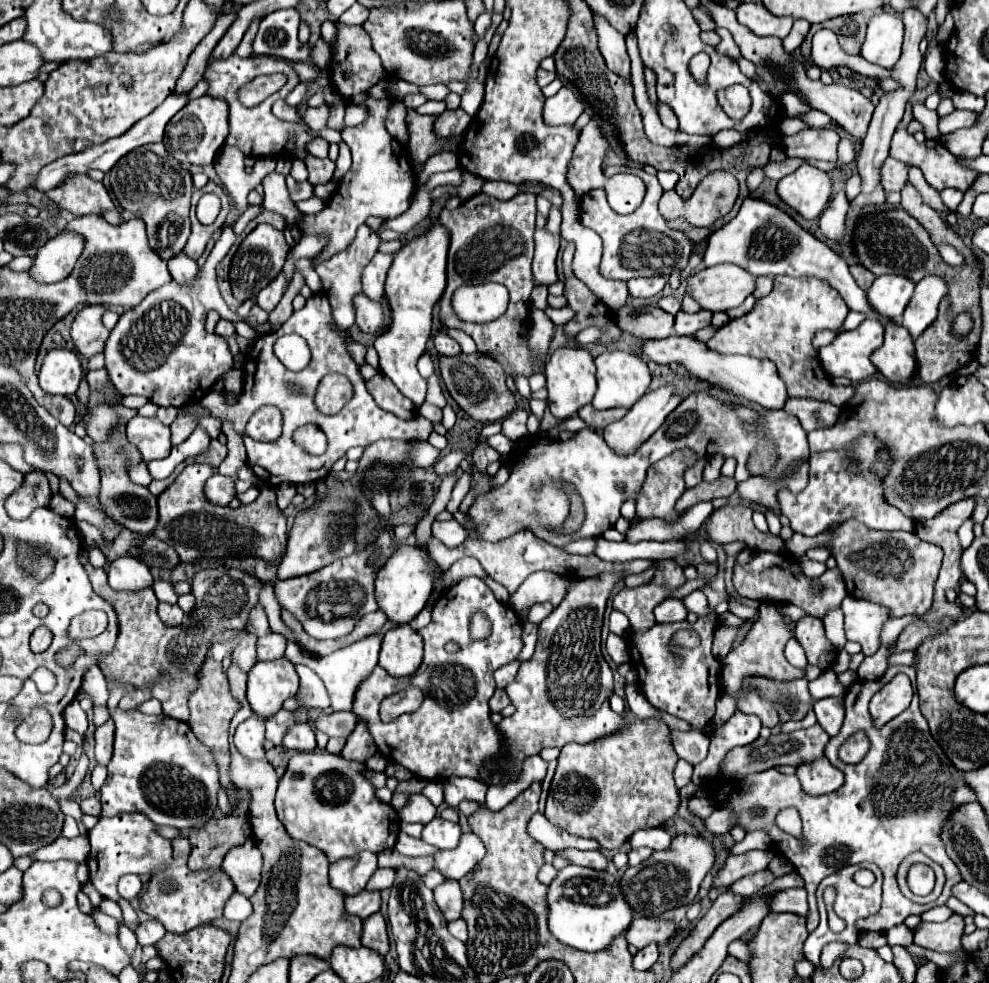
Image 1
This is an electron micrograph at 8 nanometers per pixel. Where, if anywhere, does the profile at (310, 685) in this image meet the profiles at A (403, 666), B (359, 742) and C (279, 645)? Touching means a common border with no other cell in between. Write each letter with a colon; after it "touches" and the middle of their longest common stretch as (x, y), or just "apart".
A: apart
B: apart
C: apart

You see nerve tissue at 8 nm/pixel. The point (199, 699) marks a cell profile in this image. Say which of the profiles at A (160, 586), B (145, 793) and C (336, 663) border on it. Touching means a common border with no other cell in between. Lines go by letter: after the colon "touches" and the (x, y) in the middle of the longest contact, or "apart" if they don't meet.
A: apart
B: touches (208, 749)
C: apart

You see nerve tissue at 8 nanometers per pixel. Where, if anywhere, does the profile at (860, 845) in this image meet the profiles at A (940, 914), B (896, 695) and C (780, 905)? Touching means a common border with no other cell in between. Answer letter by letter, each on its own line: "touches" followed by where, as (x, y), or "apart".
A: touches (932, 908)
B: touches (879, 691)
C: touches (807, 901)

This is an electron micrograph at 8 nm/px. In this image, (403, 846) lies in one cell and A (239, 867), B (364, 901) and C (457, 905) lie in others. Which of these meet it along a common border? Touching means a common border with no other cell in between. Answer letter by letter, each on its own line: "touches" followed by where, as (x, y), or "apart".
A: apart
B: apart
C: apart

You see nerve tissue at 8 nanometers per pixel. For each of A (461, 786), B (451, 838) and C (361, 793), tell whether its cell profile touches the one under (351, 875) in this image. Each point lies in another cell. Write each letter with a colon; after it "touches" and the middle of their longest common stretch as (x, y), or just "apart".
A: apart
B: apart
C: touches (355, 855)

